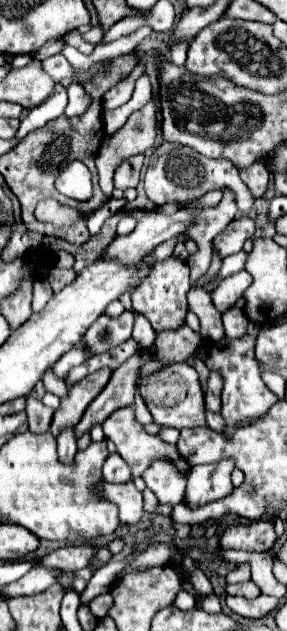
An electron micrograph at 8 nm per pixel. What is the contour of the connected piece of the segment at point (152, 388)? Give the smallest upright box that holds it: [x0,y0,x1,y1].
[139,362,207,430]

